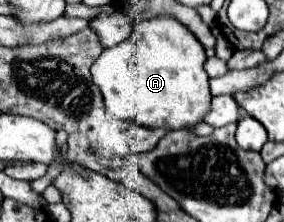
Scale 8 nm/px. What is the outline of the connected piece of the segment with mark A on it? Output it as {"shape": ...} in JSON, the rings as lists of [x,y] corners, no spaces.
{"shape":[[[157,17],[149,21],[137,21],[133,33],[115,45],[113,49],[105,49],[91,67],[91,77],[95,85],[99,85],[107,111],[123,121],[135,121],[147,129],[165,129],[191,131],[193,125],[201,123],[211,109],[211,91],[209,77],[203,69],[205,49],[201,49],[199,41],[173,17]]]}

